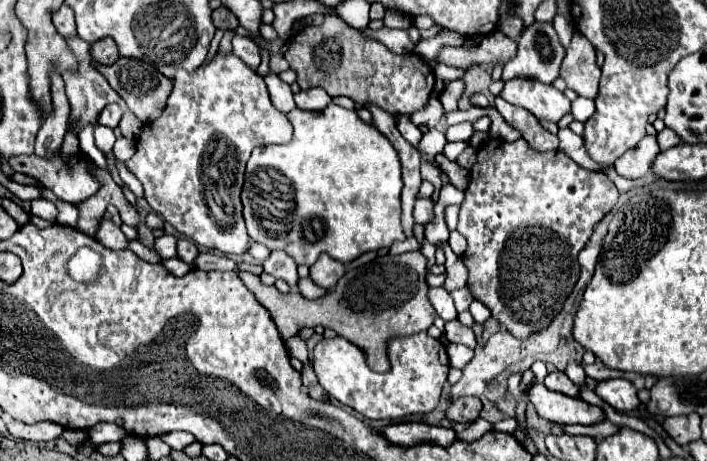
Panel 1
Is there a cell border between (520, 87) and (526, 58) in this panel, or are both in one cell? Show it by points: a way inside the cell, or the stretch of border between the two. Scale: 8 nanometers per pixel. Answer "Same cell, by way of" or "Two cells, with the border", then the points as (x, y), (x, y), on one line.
Two cells, with the border (505, 82), (509, 82), (509, 80), (514, 80), (515, 78), (530, 78), (539, 82), (543, 82), (543, 84), (552, 85)

